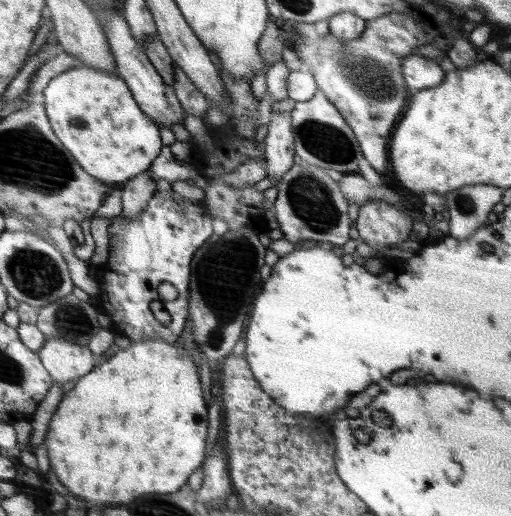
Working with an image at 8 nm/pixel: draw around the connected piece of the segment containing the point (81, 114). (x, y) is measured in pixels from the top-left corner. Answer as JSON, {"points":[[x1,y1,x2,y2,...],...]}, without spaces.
{"points":[[88,65,64,70,43,89,44,105,52,130,72,149,72,157,108,185,124,183,146,171,160,155,160,131,150,123,134,101,130,87,116,72]]}

